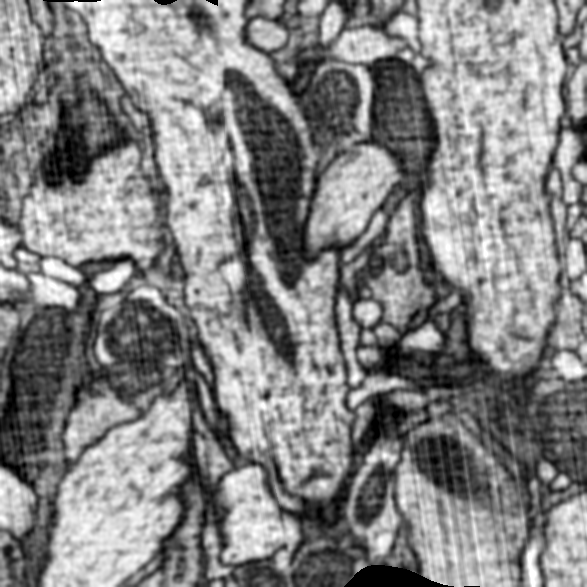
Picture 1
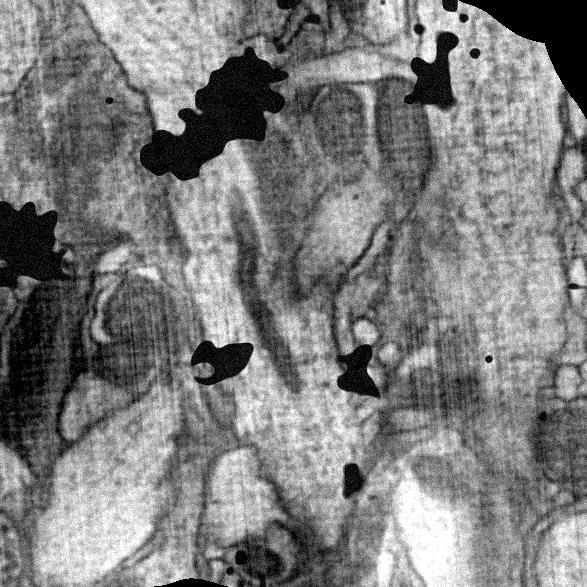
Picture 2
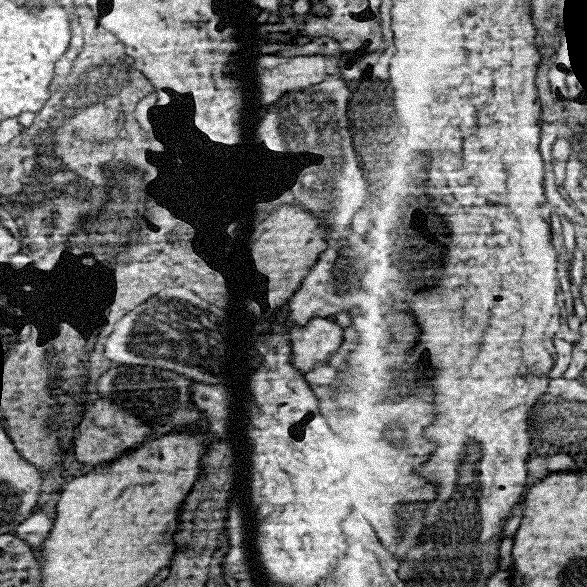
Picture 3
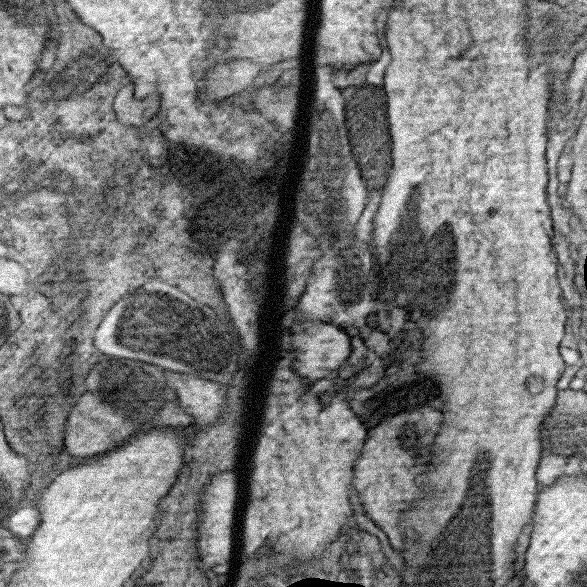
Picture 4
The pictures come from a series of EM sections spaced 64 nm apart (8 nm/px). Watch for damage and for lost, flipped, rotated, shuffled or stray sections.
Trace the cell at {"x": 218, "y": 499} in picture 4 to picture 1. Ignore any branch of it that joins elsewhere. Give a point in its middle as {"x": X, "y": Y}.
{"x": 253, "y": 525}

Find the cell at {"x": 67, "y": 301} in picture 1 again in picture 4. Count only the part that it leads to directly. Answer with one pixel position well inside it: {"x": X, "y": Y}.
{"x": 8, "y": 277}

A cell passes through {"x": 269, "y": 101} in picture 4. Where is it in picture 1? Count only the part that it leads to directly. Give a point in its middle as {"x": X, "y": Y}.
{"x": 369, "y": 44}

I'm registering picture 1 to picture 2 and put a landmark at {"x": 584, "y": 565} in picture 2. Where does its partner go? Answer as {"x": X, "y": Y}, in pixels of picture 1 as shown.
{"x": 582, "y": 546}

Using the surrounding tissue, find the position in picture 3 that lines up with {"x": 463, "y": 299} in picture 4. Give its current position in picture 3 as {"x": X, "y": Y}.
{"x": 456, "y": 291}

